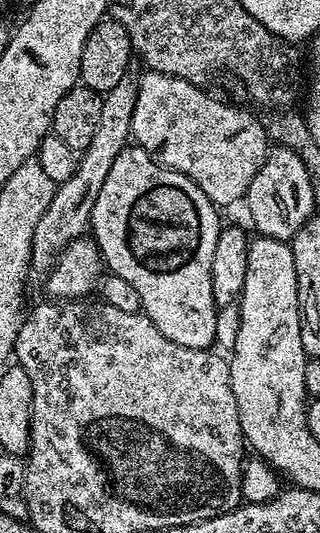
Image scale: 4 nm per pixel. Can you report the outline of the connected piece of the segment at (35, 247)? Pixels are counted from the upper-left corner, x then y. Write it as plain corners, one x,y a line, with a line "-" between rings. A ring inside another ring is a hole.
133,71
122,76
114,89
102,98
102,113
98,127
77,161
76,169
66,182
57,185
50,206
43,211
34,228
31,239
31,271
40,276
47,275
56,265
59,254
73,241
83,237
91,225
94,202
106,182
106,175
114,164
114,159
129,145
131,139
134,103
137,101
138,78

